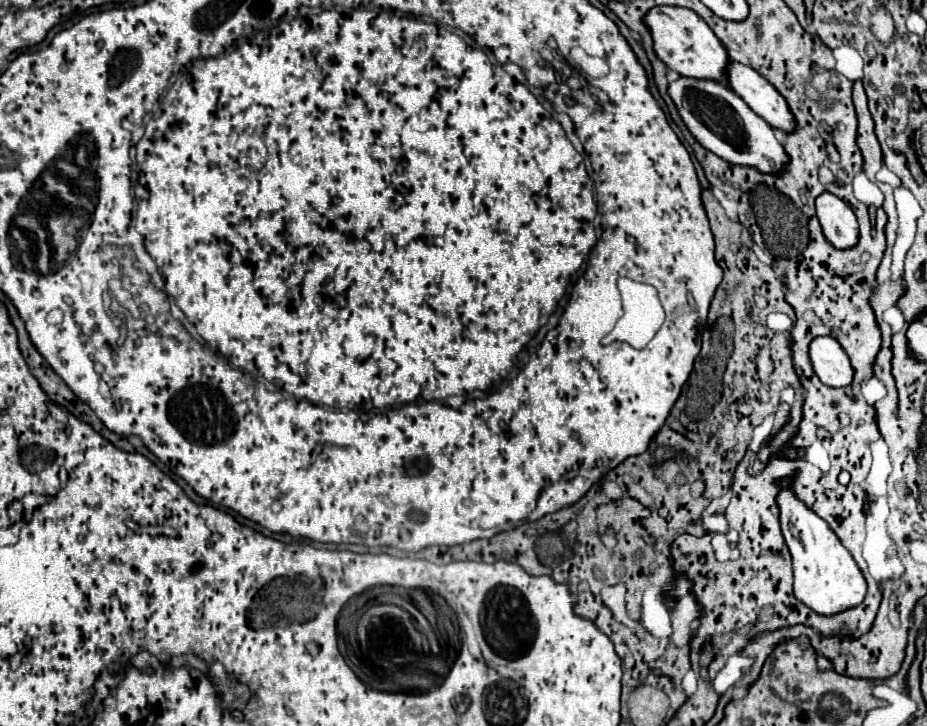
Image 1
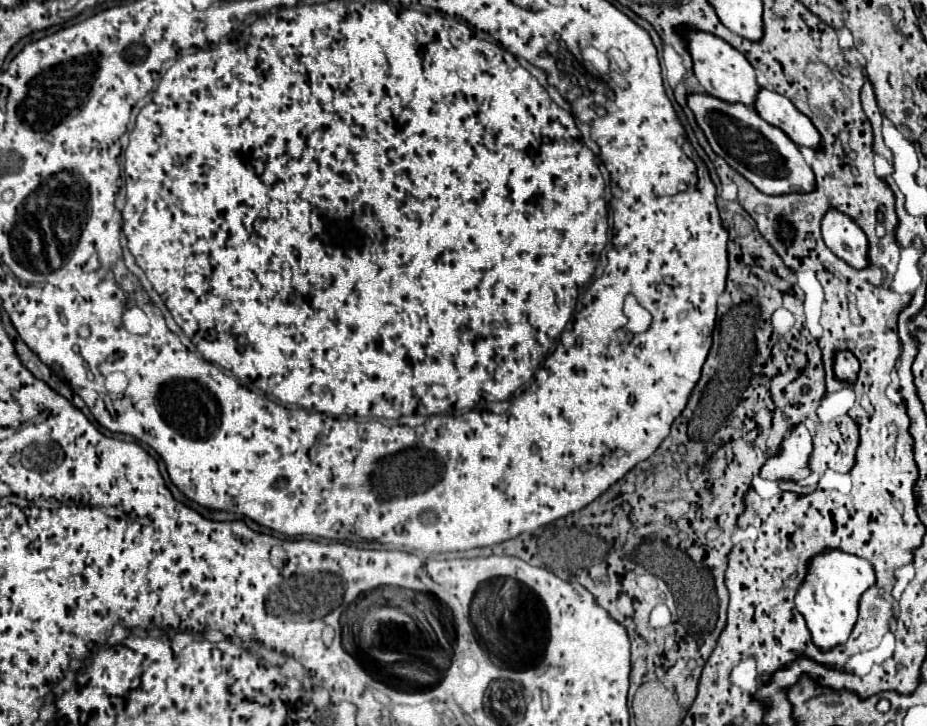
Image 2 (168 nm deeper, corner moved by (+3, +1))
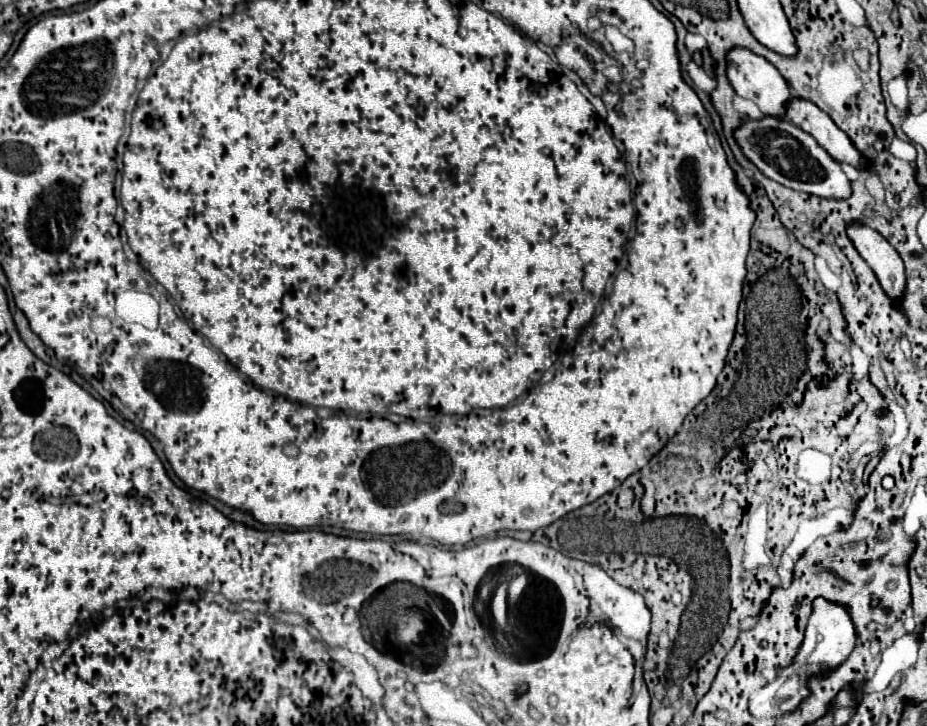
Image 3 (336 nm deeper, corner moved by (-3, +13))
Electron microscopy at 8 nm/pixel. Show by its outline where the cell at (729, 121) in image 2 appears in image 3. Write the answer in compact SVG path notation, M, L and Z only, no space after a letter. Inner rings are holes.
M763 115L761 119L743 117L741 125L735 129L733 139L741 147L743 155L769 179L811 195L845 199L851 195L851 185L841 165L823 151L823 147L803 129L795 127L787 119L779 119L773 115Z

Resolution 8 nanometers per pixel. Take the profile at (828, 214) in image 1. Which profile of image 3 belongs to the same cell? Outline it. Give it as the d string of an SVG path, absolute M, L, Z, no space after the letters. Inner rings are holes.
M853 221L847 227L847 237L851 239L857 253L875 271L885 293L891 299L899 299L905 289L905 269L899 253L891 247L891 243L879 231L859 221Z

